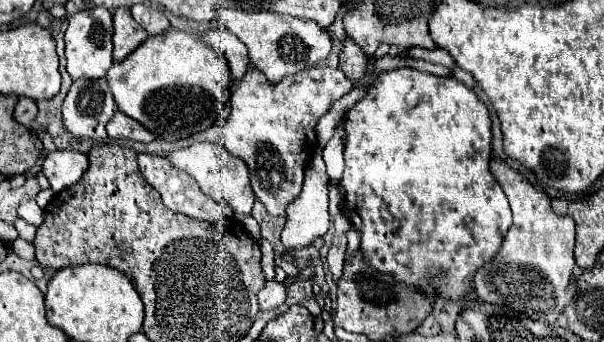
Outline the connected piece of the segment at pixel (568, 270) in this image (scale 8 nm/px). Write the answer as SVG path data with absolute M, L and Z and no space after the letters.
M491 160L491 172L511 204L513 226L493 262L477 270L475 292L483 302L509 306L533 320L555 324L575 296L575 224L571 216L557 216L551 210L551 198L505 162Z

